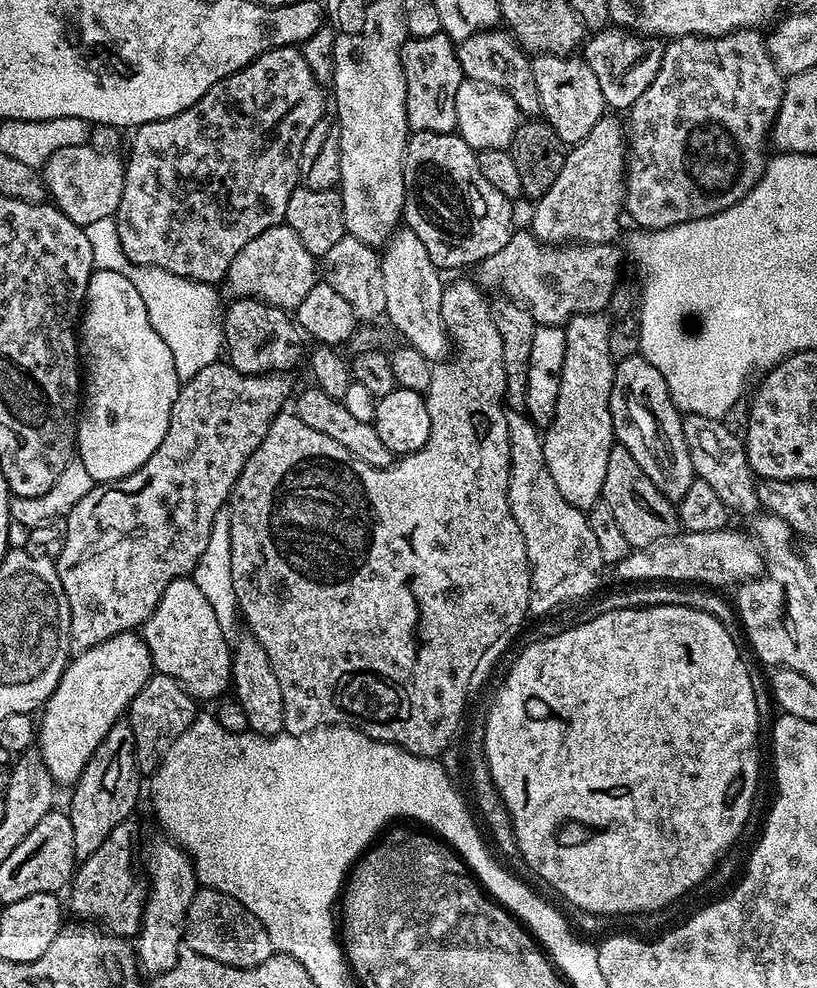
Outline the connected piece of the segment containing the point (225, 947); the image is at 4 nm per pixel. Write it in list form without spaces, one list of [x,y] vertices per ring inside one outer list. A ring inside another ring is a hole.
[[[203,886],[197,887],[186,914],[184,944],[189,952],[197,952],[206,958],[214,958],[214,962],[235,968],[253,968],[274,955],[266,926],[262,926],[262,922],[258,922],[258,918],[254,918],[254,914],[250,914],[242,902],[230,894]]]

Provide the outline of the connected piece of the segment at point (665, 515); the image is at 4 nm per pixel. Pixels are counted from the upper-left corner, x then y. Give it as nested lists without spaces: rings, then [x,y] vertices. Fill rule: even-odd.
[[[619,442],[613,443],[610,462],[606,462],[606,482],[602,499],[606,506],[610,506],[622,534],[626,534],[629,549],[645,548],[657,544],[659,540],[667,540],[668,537],[677,535],[678,512],[673,501],[666,499],[658,486],[650,482],[646,470],[642,470],[642,466],[634,462],[630,450],[626,450]]]

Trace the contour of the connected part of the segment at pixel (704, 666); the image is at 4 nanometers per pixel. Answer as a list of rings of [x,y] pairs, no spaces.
[[[659,604],[653,608],[615,608],[606,614],[598,614],[590,622],[576,624],[556,636],[545,636],[533,639],[533,644],[528,644],[520,652],[520,657],[512,664],[512,669],[504,676],[504,685],[496,692],[492,705],[488,708],[488,717],[484,720],[482,735],[484,738],[484,753],[490,770],[490,778],[494,778],[494,786],[498,786],[498,794],[506,806],[512,819],[512,833],[516,835],[516,851],[519,859],[524,859],[558,895],[573,904],[573,909],[582,912],[593,912],[603,916],[614,914],[630,914],[631,912],[657,912],[667,904],[672,904],[682,898],[692,888],[697,888],[703,880],[708,879],[716,871],[721,860],[729,855],[732,843],[740,836],[748,815],[752,812],[752,799],[756,796],[756,783],[760,780],[760,760],[756,757],[756,735],[760,732],[760,708],[756,705],[756,688],[752,685],[752,676],[744,665],[744,656],[740,653],[737,637],[731,636],[710,614],[702,610],[694,610],[686,606],[670,606]]]

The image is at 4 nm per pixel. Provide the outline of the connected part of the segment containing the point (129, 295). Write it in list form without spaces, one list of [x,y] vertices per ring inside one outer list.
[[[96,268],[84,295],[82,323],[78,328],[78,352],[82,357],[82,407],[76,425],[76,450],[94,482],[126,478],[162,446],[172,405],[182,381],[175,372],[169,346],[159,337],[147,316],[146,305],[130,278],[114,270]]]

